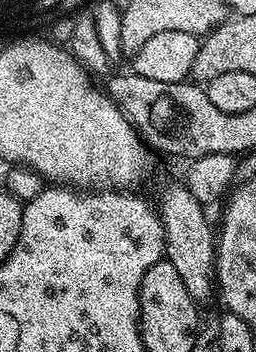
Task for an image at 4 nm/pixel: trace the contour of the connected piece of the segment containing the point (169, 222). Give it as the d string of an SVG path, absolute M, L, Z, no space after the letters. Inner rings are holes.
M183 184L172 186L158 201L158 213L164 225L166 259L174 264L186 290L197 304L213 297L216 285L216 244L214 226L208 223L208 214L203 210L201 199L195 198Z

